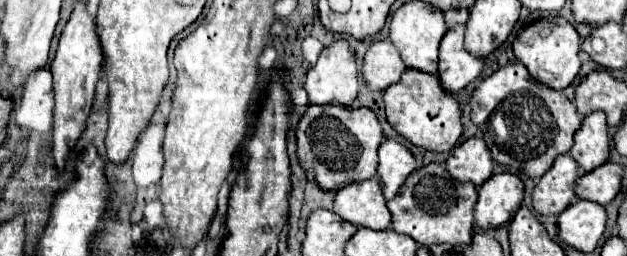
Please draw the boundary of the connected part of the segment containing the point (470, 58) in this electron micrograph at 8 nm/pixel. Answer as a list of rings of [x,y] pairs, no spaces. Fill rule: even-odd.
[[[457,24],[443,36],[439,48],[439,78],[443,88],[449,92],[463,90],[469,82],[481,76],[485,66],[483,58],[465,50],[463,34],[465,24]]]

